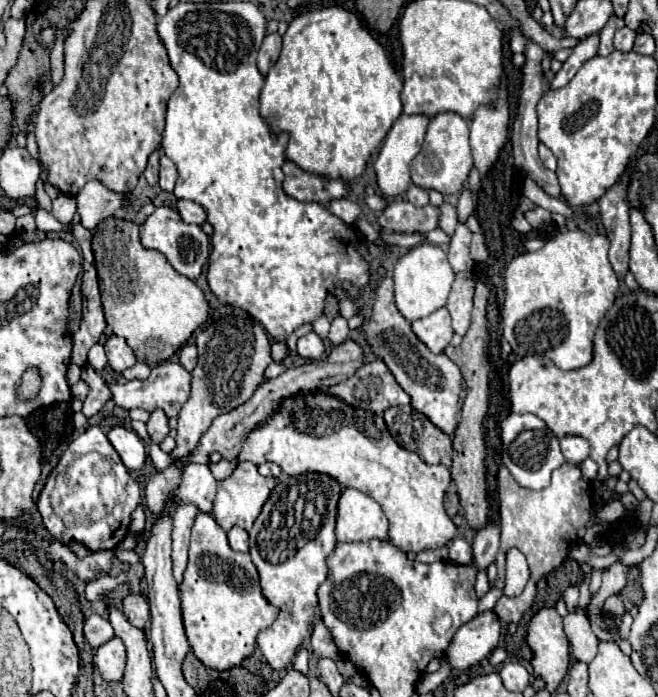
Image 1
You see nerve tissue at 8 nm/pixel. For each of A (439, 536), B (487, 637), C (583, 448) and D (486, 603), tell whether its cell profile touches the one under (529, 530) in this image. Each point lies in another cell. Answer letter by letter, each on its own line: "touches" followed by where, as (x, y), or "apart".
A: apart
B: touches (498, 617)
C: touches (571, 462)
D: touches (496, 601)

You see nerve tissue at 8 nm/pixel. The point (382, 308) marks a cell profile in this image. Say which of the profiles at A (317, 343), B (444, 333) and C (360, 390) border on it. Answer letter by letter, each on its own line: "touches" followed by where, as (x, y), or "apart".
A: apart
B: touches (423, 341)
C: touches (395, 379)

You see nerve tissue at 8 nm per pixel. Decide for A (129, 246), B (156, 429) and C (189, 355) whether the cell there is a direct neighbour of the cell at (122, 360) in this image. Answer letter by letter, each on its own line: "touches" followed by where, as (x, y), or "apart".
A: touches (127, 345)
B: apart
C: apart

